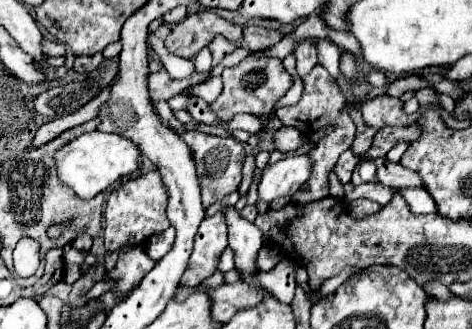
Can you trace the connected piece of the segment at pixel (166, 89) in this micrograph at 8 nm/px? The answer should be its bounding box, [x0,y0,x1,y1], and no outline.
[149,69,211,103]

